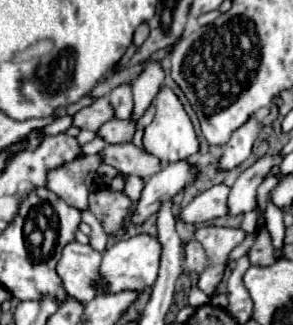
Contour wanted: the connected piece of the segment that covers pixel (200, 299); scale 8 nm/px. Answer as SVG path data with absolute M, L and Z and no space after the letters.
M189 273L189 276L192 280L192 287L189 291L188 304L194 308L198 308L209 303L210 297L197 288L198 276L195 273Z

